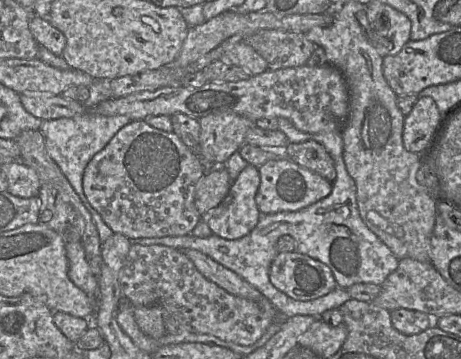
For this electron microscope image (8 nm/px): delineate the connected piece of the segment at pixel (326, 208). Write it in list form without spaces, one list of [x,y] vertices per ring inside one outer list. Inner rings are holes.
[[[277,118],[278,129],[282,131],[289,143],[300,143],[307,140],[314,140],[322,144],[331,158],[333,159],[336,178],[332,183],[332,190],[325,198],[311,204],[298,211],[283,211],[273,214],[261,214],[256,227],[247,235],[228,240],[211,234],[209,237],[200,238],[192,234],[180,237],[159,237],[159,238],[141,238],[138,241],[131,241],[131,244],[139,243],[141,245],[164,245],[180,251],[186,249],[198,250],[209,256],[219,264],[230,269],[247,281],[251,286],[262,293],[277,309],[278,313],[285,318],[295,315],[309,315],[320,318],[321,315],[329,309],[339,309],[339,307],[348,301],[351,297],[347,288],[356,283],[371,283],[381,285],[385,279],[393,273],[399,265],[399,260],[394,256],[391,250],[364,224],[358,210],[356,201],[356,185],[353,178],[348,174],[343,159],[343,139],[341,131],[330,131],[326,133],[307,133],[298,130],[288,119]],[[283,235],[290,235],[295,241],[295,250],[298,253],[307,255],[327,265],[335,278],[337,287],[330,293],[310,301],[298,301],[290,298],[283,292],[276,289],[269,279],[270,266],[278,254],[276,244],[278,239]]]

